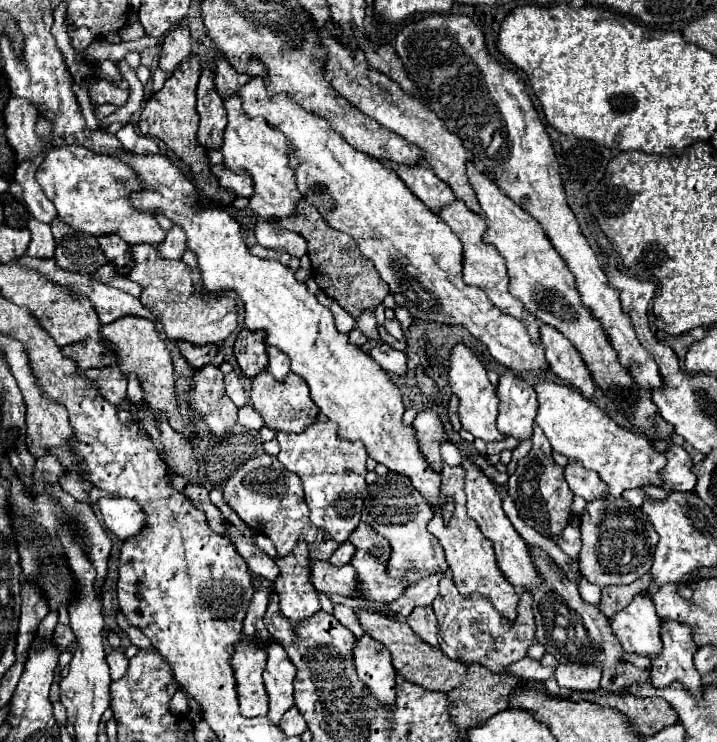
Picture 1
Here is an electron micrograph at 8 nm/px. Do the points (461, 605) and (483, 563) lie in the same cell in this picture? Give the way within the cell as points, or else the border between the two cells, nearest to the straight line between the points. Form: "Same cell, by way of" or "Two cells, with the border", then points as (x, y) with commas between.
Two cells, with the border (449, 571), (451, 571), (458, 590), (463, 595), (478, 593), (485, 596), (503, 617), (506, 617), (511, 623), (514, 622)

